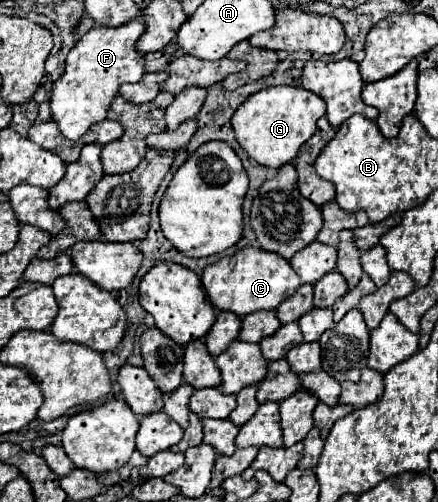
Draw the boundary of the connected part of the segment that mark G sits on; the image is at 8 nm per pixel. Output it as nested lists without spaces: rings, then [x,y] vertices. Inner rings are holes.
[[[267,87],[251,95],[233,115],[233,129],[239,145],[263,167],[279,169],[295,163],[301,145],[313,135],[317,119],[325,115],[325,101],[303,87]]]

